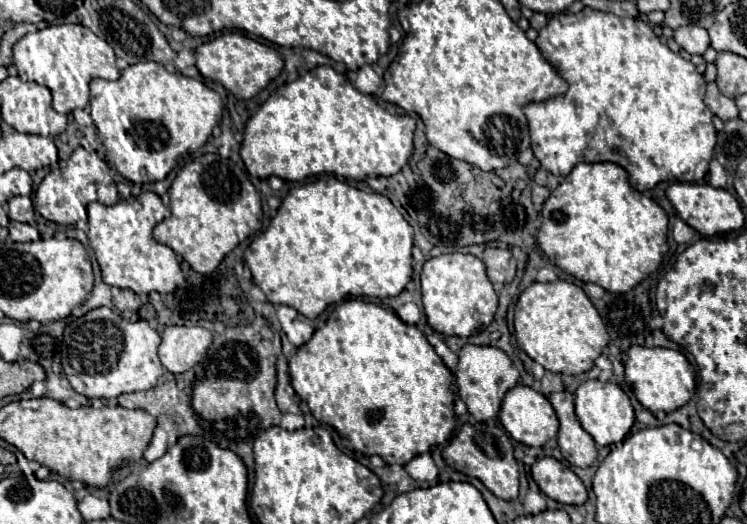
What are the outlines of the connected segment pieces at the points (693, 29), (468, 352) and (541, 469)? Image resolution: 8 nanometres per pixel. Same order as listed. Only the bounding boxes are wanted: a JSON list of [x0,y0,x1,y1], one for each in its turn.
[[674,24,710,54],[454,344,520,422],[532,456,588,506]]

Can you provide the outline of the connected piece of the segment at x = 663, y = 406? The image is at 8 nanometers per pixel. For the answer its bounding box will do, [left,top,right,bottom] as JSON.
[626,348,696,412]

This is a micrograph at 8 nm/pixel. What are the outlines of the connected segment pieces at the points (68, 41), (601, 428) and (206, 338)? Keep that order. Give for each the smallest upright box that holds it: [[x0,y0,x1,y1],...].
[[14,24,120,114],[574,380,634,446],[158,326,212,374]]

